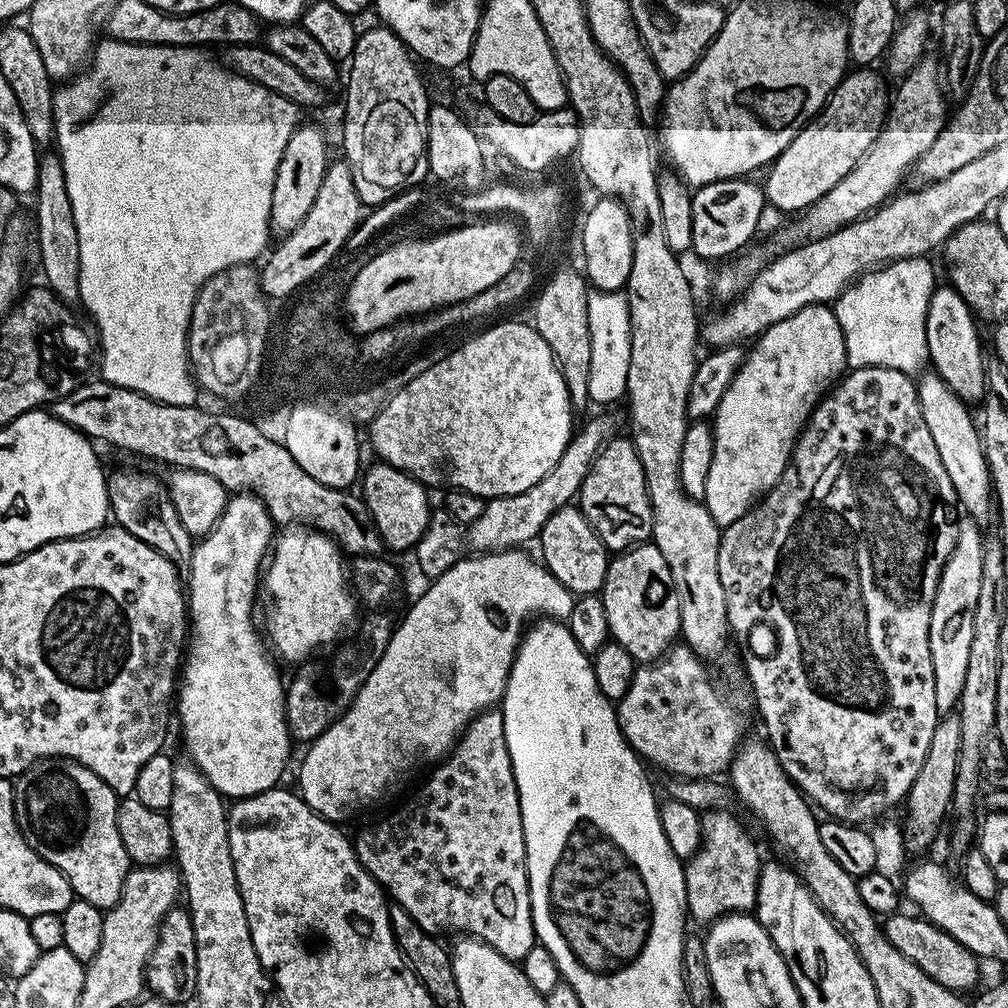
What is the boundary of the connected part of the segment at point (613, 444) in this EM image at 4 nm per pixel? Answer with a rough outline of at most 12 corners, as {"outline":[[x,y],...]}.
{"outline":[[631,439],[600,449],[578,507],[609,553],[643,544],[652,507]]}

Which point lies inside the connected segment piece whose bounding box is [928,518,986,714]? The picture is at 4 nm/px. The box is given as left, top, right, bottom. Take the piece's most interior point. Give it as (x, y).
(951, 630)

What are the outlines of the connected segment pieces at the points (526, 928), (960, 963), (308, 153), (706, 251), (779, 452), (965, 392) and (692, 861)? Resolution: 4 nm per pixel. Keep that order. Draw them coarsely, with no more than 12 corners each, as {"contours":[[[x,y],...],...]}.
{"contours":[[[503,711],[356,857],[422,930],[538,941]],[[893,914],[886,938],[934,982],[968,994],[982,964],[938,925]],[[301,123],[278,162],[268,223],[302,226],[329,163],[323,130]],[[752,178],[691,193],[691,251],[727,261],[744,250],[766,209]],[[811,304],[755,337],[714,413],[721,530],[782,478],[848,368]],[[937,286],[926,310],[931,367],[983,401],[984,344],[972,308]],[[728,810],[700,817],[689,873],[709,921],[755,909],[762,857]]]}

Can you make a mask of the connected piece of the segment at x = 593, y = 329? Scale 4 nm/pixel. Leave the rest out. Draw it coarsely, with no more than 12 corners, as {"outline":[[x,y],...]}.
{"outline":[[589,291],[590,394],[623,401],[630,310],[623,291]]}

